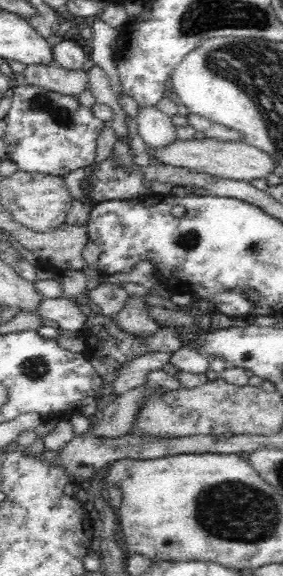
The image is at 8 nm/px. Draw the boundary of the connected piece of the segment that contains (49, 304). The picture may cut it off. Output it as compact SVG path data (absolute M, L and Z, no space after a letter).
M63 296L45 298L38 305L38 315L48 323L57 323L59 330L82 331L87 316L79 310L79 305Z

